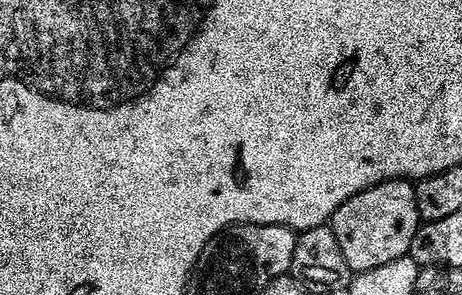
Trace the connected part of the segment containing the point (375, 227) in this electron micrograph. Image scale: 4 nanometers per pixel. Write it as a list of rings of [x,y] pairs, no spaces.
[[[407,179],[379,181],[377,185],[371,185],[356,192],[332,213],[328,224],[334,231],[338,247],[341,248],[342,255],[345,256],[348,266],[352,268],[353,274],[370,271],[371,268],[380,267],[383,263],[390,263],[399,257],[408,256],[410,239],[414,239],[422,223],[418,204],[415,202],[415,189],[415,184]]]

